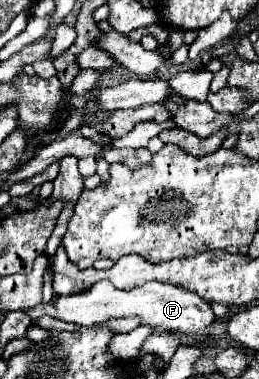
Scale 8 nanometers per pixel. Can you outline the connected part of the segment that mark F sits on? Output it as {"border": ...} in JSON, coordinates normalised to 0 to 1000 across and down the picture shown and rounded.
{"border":[[[382,741],[351,752],[336,773],[282,773],[259,784],[220,784],[212,794],[151,799],[143,810],[104,815],[97,826],[120,836],[120,852],[143,852],[151,836],[166,831],[197,831],[212,842],[297,852],[297,858],[359,858],[359,852],[413,847],[421,836],[537,831],[552,842],[552,858],[591,858],[614,873],[668,873],[668,879],[707,879],[707,884],[776,879],[830,847],[815,805],[784,794],[784,784],[691,752],[653,752],[653,747],[614,747],[614,741],[568,741],[552,757],[514,757],[498,768],[452,763],[429,741]]]}

